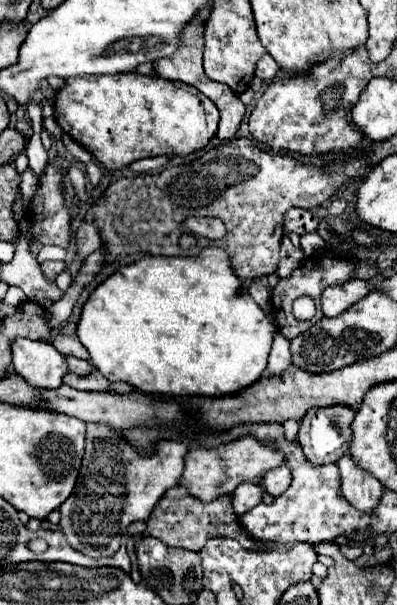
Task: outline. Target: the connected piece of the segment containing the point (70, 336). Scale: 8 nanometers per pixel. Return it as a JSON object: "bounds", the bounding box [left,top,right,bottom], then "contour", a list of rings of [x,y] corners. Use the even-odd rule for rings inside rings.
{"bounds":[52,322,88,360],"contour":[[[68,322],[68,324],[64,324],[64,326],[60,328],[60,332],[56,334],[56,338],[52,340],[52,346],[54,346],[60,354],[64,354],[64,356],[72,354],[72,356],[76,356],[76,358],[88,360],[88,352],[86,352],[86,348],[82,346],[82,342],[80,342],[78,336],[76,336],[76,324],[74,324],[74,322]]]}

